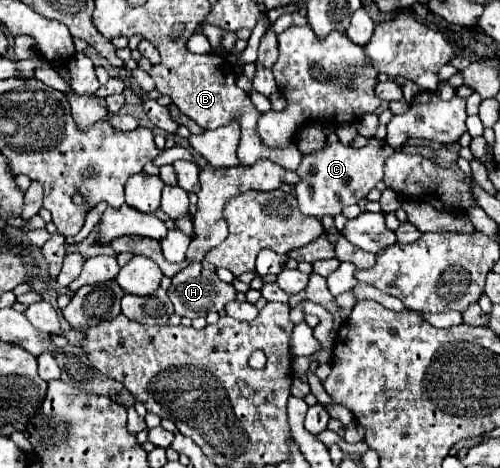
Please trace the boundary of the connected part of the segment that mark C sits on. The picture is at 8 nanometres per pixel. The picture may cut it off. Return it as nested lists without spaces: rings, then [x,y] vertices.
[[[371,140],[363,148],[351,148],[343,146],[341,142],[325,144],[323,150],[303,156],[299,164],[301,182],[295,186],[295,198],[299,202],[299,210],[305,216],[323,218],[323,216],[339,216],[341,210],[349,204],[357,204],[359,198],[369,194],[369,190],[375,188],[375,184],[383,178],[383,162],[393,154],[395,150],[383,140]]]

